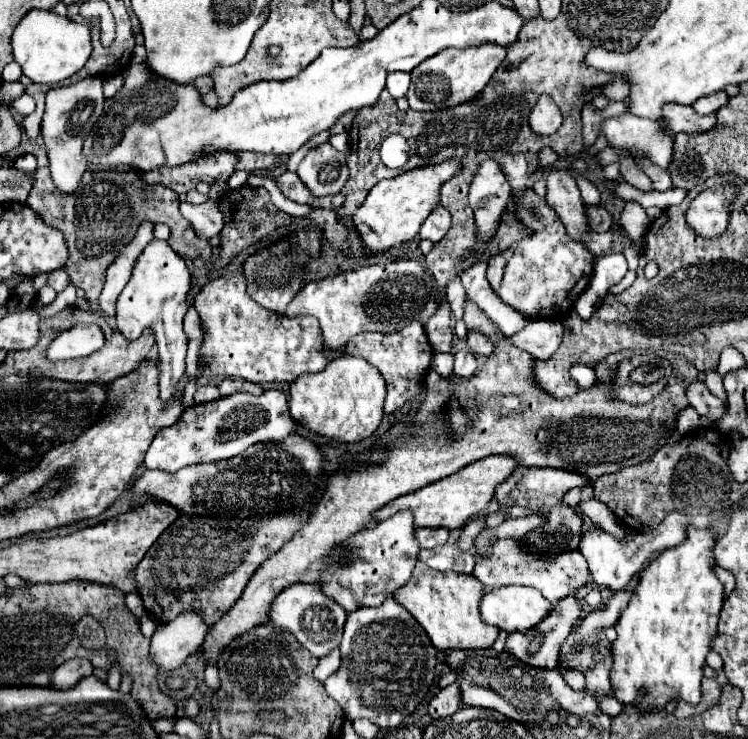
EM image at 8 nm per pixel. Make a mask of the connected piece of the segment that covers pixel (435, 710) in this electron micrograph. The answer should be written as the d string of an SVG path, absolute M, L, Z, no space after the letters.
M451 683L447 687L443 687L429 703L429 715L433 719L441 719L441 717L449 717L459 709L459 685Z

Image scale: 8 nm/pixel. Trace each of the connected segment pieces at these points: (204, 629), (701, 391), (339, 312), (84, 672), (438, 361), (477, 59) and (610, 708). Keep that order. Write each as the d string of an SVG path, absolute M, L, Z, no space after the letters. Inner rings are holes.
M195 611L177 615L173 621L157 625L151 637L151 661L165 671L173 671L195 653L209 633L209 625Z
M703 377L695 379L693 383L689 383L689 387L687 387L687 399L689 399L689 405L695 407L695 411L699 415L705 415L711 423L719 421L727 413L727 409L723 407L723 401L709 393Z
M399 259L385 265L361 267L359 271L341 273L321 281L307 283L287 305L287 317L313 315L323 331L323 345L327 349L341 349L359 333L379 331L393 333L415 319L421 325L437 311L437 297L423 299L423 267L415 259Z
M73 659L73 661L65 661L63 665L59 665L53 675L51 675L51 683L49 687L55 689L69 689L73 687L81 677L87 677L93 673L93 665L89 659Z
M435 353L431 367L437 371L441 377L449 379L453 375L454 357L451 353Z
M483 43L467 49L447 49L429 57L419 65L419 69L411 71L411 87L407 93L409 107L415 111L435 111L439 107L453 107L471 101L477 93L485 89L491 75L505 59L505 49L495 43Z
M607 695L607 697L601 699L601 709L603 709L607 715L613 715L613 717L615 717L615 715L621 711L619 705L621 705L621 703L619 703L613 695Z

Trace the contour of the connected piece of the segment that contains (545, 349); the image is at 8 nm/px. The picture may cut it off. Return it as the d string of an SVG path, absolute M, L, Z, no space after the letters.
M535 319L527 323L523 331L513 335L511 341L515 347L527 351L535 359L545 361L559 349L561 337L563 337L563 325L559 321Z

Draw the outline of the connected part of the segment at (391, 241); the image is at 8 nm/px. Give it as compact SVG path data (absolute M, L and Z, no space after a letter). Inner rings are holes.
M449 159L439 165L419 167L407 173L401 173L393 179L379 181L363 201L363 205L351 215L355 231L363 243L365 253L385 253L391 247L413 241L419 233L419 225L427 219L431 209L439 203L439 189L445 181L455 177L461 171L459 159Z

